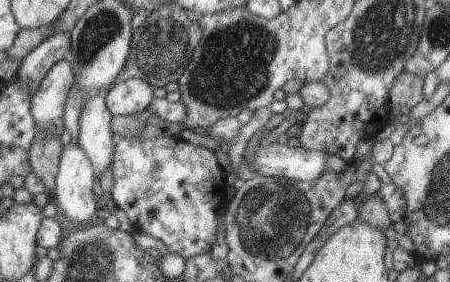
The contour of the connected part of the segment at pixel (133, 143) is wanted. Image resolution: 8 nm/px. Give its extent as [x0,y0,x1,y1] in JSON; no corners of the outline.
[110,135,231,260]

